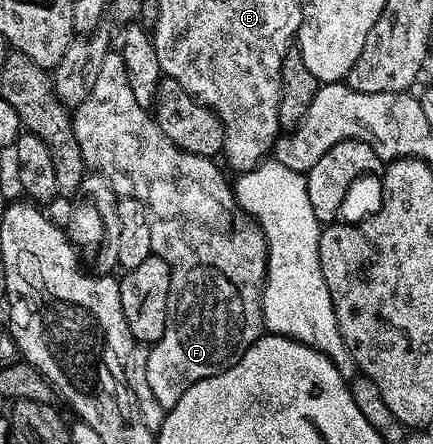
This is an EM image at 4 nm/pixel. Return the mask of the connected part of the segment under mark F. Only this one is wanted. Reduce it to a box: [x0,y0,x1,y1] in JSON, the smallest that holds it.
[71,50,269,409]

